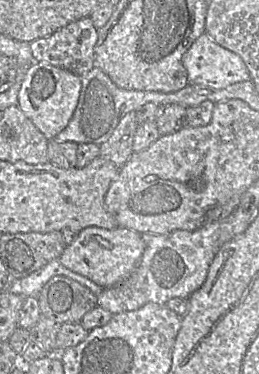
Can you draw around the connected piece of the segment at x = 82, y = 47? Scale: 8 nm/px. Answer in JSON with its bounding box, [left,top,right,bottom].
[30,17,98,77]

